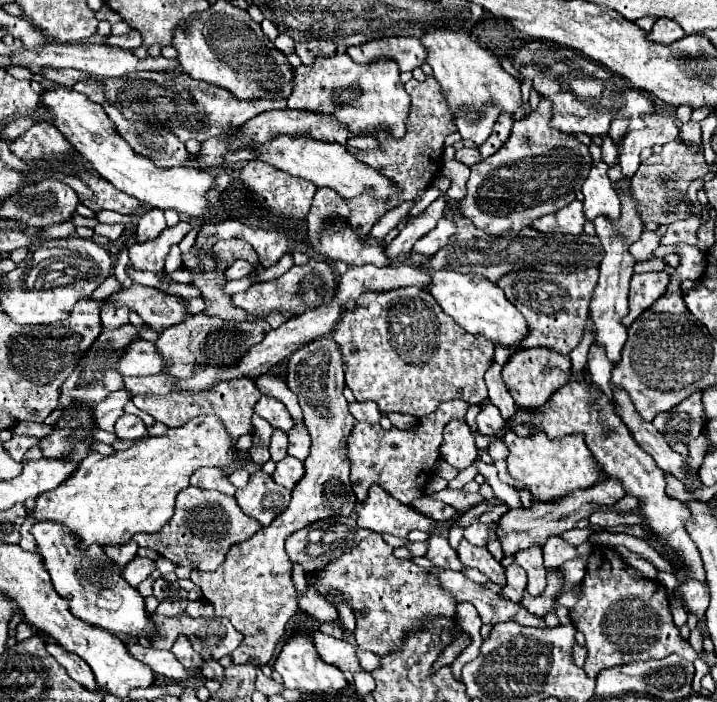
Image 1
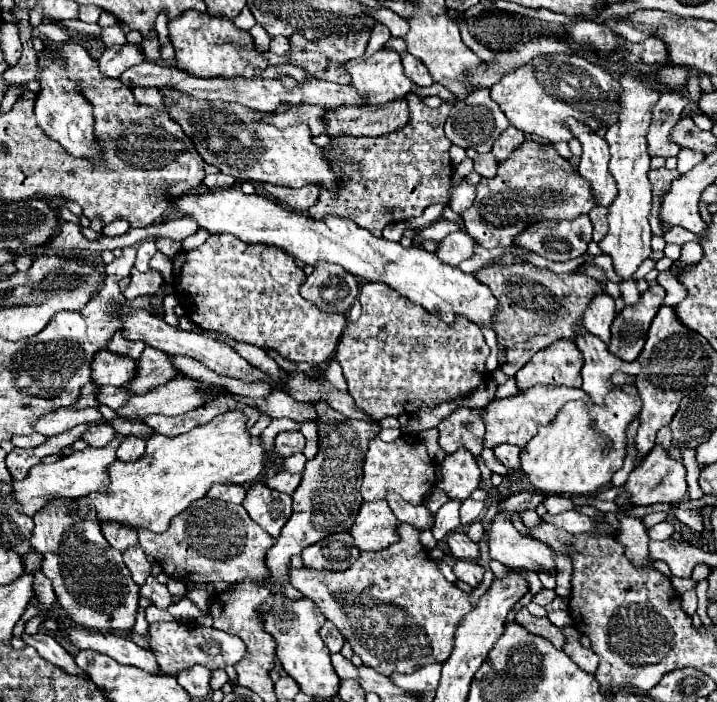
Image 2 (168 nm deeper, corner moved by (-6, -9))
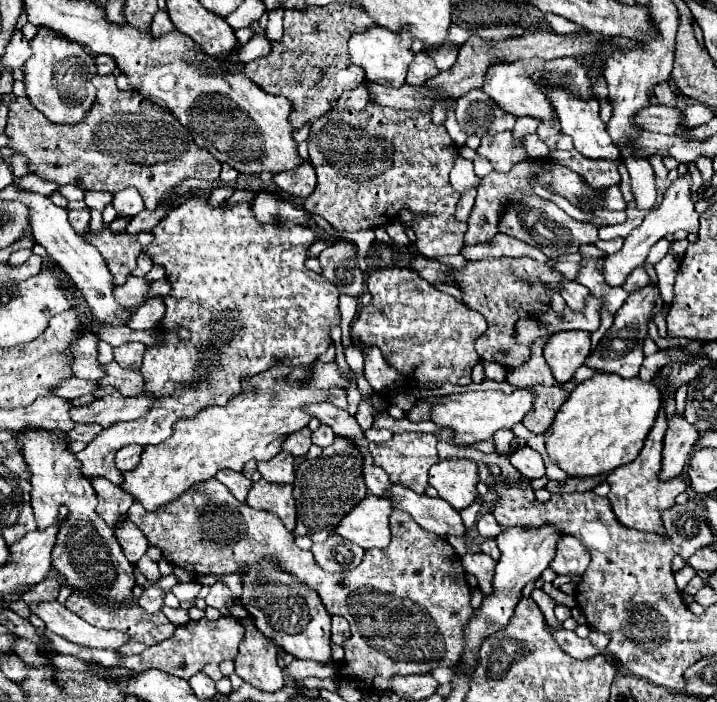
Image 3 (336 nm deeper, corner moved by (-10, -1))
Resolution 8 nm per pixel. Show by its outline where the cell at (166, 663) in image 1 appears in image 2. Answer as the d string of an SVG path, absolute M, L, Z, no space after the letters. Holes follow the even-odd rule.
M72 628L68 632L72 644L80 650L96 650L112 656L120 664L130 664L136 668L142 668L150 674L160 674L160 666L154 660L152 650L146 650L132 642L126 636L116 636L116 634L102 634L102 632L88 632L84 628Z

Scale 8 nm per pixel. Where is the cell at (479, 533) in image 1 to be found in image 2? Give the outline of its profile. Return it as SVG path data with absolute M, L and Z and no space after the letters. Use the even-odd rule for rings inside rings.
M502 514L494 518L488 530L488 554L490 560L498 560L510 568L556 572L550 548L540 540L522 536L510 518L502 518Z

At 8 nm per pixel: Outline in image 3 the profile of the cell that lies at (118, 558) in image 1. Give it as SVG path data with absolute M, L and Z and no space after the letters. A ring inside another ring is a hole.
M92 478L92 488L98 496L96 512L108 526L116 526L126 516L126 510L132 506L134 498L120 486L114 486L106 478Z

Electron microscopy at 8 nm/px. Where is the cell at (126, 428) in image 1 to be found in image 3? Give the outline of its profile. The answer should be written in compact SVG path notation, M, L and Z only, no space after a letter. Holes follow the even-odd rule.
M136 444L118 450L118 454L116 454L116 458L114 458L116 468L118 468L120 472L130 472L130 470L134 470L134 468L138 466L138 460L140 460L142 450L144 450L144 448L142 448L142 446L136 446Z

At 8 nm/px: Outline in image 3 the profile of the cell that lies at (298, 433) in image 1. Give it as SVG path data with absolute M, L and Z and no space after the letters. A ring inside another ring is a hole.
M320 426L316 432L312 432L312 442L320 448L326 448L330 444L334 444L334 434L332 434L332 428L330 426Z

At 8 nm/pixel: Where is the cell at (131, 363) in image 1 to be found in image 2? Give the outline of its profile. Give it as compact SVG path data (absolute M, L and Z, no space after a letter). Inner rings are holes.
M102 350L102 354L96 354L96 362L92 364L92 378L96 378L100 386L126 386L134 380L136 366L138 362L134 358Z

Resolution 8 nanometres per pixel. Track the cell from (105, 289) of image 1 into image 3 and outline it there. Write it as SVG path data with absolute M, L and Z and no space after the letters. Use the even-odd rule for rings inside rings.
M102 228L100 232L88 232L84 238L102 254L110 274L114 276L114 284L124 284L126 276L136 266L136 256L142 252L138 238L126 232L116 234L110 228Z

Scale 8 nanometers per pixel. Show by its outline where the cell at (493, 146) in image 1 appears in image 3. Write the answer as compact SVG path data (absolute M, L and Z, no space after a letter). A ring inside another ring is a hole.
M518 118L512 132L516 134L516 138L522 138L526 134L534 134L538 126L540 126L540 120L536 120L536 118Z

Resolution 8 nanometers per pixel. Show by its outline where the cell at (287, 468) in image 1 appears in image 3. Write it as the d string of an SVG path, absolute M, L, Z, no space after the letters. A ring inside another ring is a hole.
M284 450L268 462L258 462L258 470L262 478L268 482L292 484L294 482L294 456Z

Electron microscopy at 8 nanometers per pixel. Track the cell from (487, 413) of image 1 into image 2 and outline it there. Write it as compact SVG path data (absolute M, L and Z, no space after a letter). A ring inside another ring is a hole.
M500 444L494 448L494 454L496 458L508 466L508 468L514 468L516 472L520 472L520 446L510 446L510 444Z

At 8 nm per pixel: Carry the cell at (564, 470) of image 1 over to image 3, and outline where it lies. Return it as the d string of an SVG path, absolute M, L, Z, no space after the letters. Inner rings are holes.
M596 374L586 382L578 384L570 398L562 404L560 412L556 414L550 430L552 434L546 436L546 450L550 458L568 474L568 476L598 476L606 474L618 466L630 464L642 450L644 440L654 426L658 410L662 406L662 394L654 382L644 382L638 376L626 380L614 374Z

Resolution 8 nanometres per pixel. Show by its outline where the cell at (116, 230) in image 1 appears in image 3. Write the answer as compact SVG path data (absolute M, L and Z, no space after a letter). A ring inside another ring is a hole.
M126 188L114 194L114 208L116 212L124 212L126 216L136 216L140 210L144 210L144 202L136 188Z

